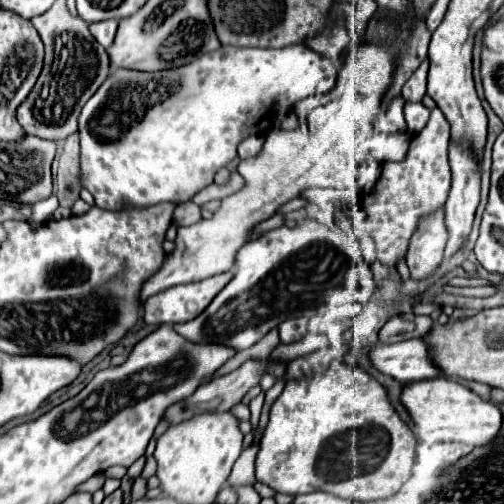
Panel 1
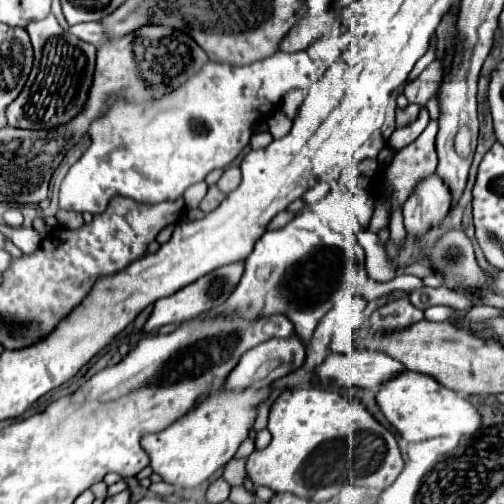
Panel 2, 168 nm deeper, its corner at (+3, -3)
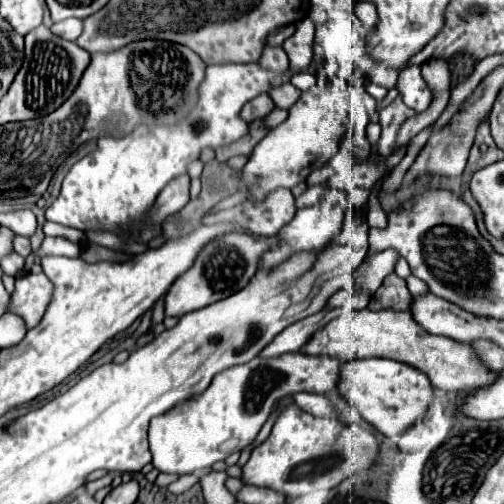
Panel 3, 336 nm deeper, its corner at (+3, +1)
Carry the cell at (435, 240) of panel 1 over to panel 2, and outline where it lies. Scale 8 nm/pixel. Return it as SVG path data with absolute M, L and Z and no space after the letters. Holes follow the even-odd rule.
M437 173L421 179L409 199L403 203L405 229L415 235L425 233L429 227L445 219L451 201L453 195Z

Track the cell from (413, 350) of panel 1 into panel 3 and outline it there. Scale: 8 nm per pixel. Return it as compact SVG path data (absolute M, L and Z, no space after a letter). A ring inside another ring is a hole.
M285 353L275 359L255 357L249 363L221 371L201 395L151 421L149 447L153 453L153 467L161 473L187 475L227 459L255 439L277 399L297 391L327 393L335 389L339 385L341 365L343 361L337 357Z

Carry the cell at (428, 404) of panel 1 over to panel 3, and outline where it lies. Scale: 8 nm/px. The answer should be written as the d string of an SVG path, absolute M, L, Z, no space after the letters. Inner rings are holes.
M359 359L345 363L341 369L339 389L363 419L387 437L399 437L403 431L423 421L435 395L431 381L419 369L393 359Z

